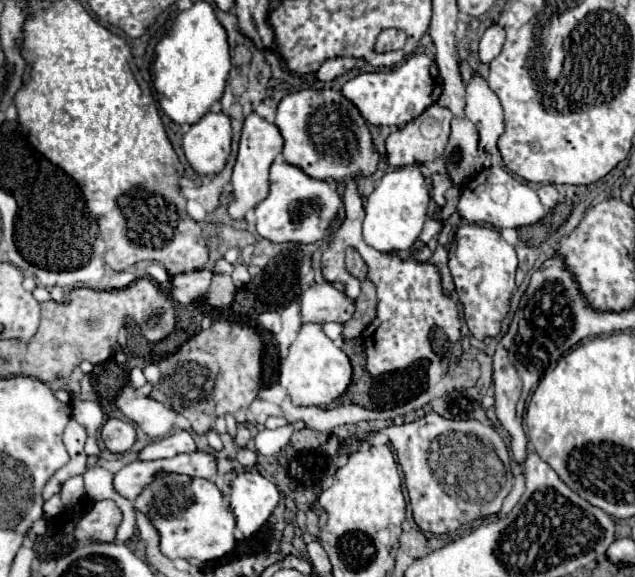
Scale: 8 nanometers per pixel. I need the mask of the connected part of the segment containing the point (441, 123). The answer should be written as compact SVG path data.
M434 103L418 119L410 121L402 129L396 129L386 139L388 163L392 167L404 167L404 165L412 165L418 161L418 163L424 163L432 171L432 187L434 187L432 197L438 207L444 207L444 193L454 185L446 171L444 159L442 159L442 153L444 153L444 147L446 147L448 135L450 135L450 121L452 121L452 113L446 107L440 107L438 103Z

